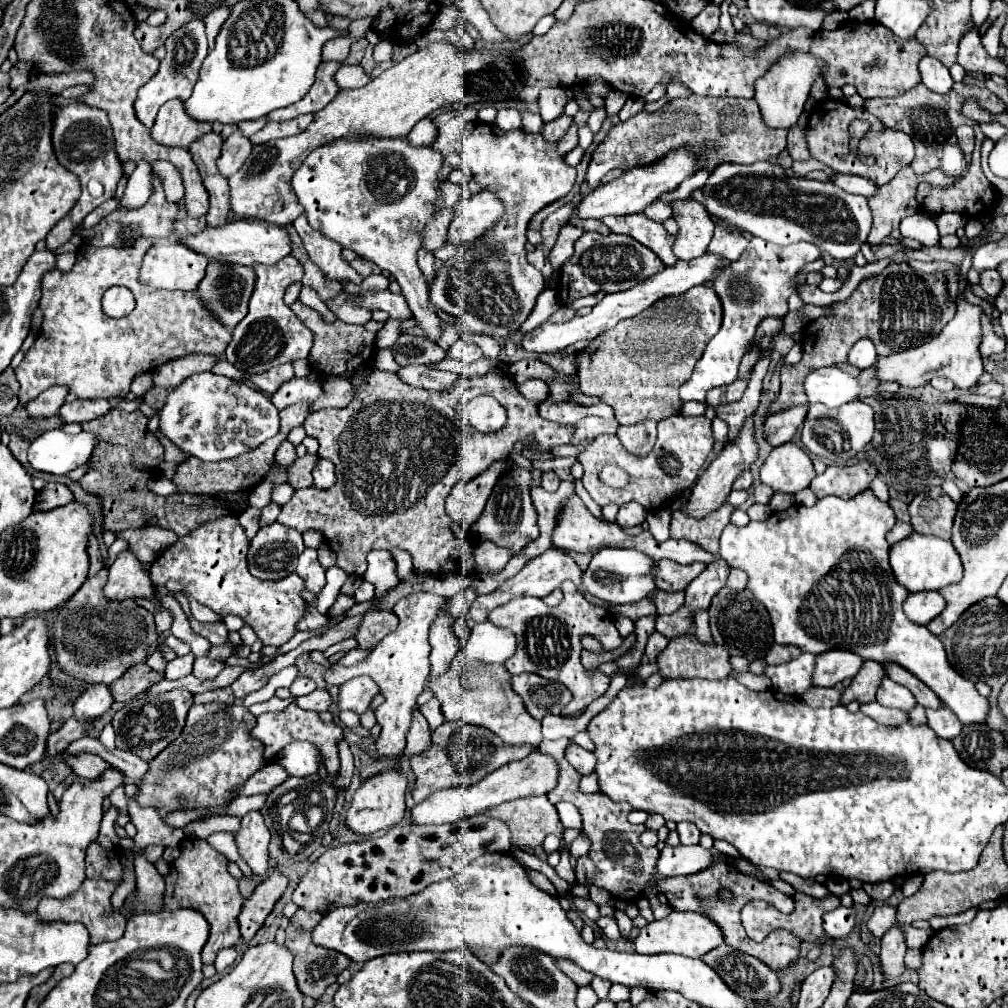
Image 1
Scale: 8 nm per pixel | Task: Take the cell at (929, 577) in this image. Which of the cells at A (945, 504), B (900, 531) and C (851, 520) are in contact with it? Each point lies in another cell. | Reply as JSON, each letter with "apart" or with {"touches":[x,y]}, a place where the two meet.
{"A":{"touches":[932,536]},"B":{"touches":[902,539]},"C":{"touches":[893,573]}}

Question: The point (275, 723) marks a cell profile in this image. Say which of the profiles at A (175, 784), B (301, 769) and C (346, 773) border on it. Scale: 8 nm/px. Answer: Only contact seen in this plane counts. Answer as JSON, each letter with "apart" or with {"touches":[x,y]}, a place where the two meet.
{"A":{"touches":[258,740]},"B":{"touches":[306,741]},"C":{"touches":[338,757]}}

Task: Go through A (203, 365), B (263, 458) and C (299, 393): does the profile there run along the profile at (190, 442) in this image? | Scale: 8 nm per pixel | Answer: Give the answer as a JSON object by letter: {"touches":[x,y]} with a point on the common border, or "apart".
{"A":{"touches":[191,375]},"B":{"touches":[243,453]},"C":{"touches":[272,404]}}

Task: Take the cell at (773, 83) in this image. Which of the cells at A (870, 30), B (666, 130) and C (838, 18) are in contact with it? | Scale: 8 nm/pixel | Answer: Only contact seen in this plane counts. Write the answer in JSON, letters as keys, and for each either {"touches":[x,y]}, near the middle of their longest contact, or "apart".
{"A":{"touches":[820,59]},"B":{"touches":[762,118]},"C":"apart"}

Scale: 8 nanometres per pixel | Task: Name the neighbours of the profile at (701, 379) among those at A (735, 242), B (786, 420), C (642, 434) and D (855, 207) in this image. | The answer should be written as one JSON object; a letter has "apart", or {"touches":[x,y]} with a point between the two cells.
{"A":{"touches":[740,254]},"B":"apart","C":"apart","D":{"touches":[790,244]}}

